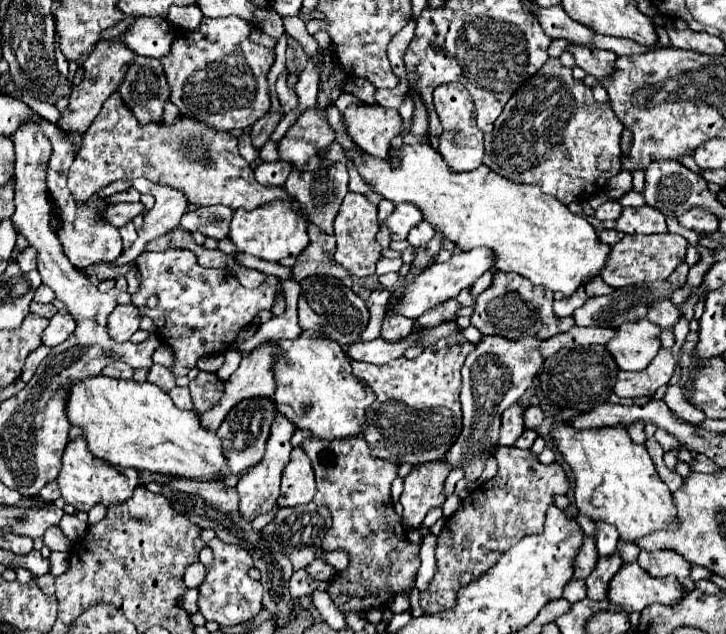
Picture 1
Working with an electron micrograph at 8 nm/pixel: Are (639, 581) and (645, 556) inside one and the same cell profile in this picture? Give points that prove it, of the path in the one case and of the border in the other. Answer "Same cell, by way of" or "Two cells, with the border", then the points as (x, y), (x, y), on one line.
Two cells, with the border (636, 561), (652, 577), (676, 577), (677, 584), (684, 589), (686, 595)

